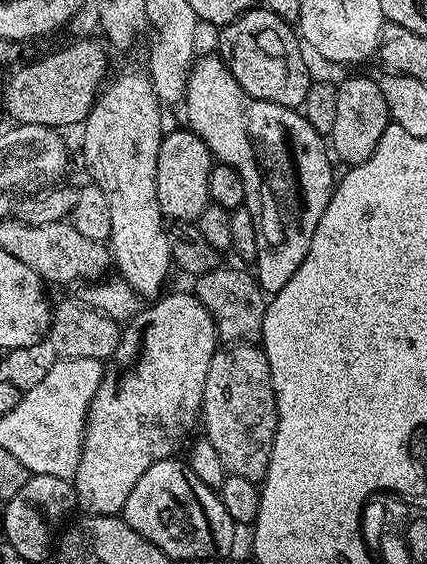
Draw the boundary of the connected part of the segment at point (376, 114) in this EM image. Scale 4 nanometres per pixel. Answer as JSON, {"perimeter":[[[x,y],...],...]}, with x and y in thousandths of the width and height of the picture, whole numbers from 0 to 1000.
{"perimeter":[[[829,133],[803,147],[794,145],[789,158],[787,222],[778,222],[768,254],[780,273],[792,273],[810,293],[836,293],[862,285],[862,278],[881,271],[881,257],[890,257],[899,229],[918,216],[913,195],[899,179],[899,165],[885,154],[883,138],[864,140],[857,133]]]}

